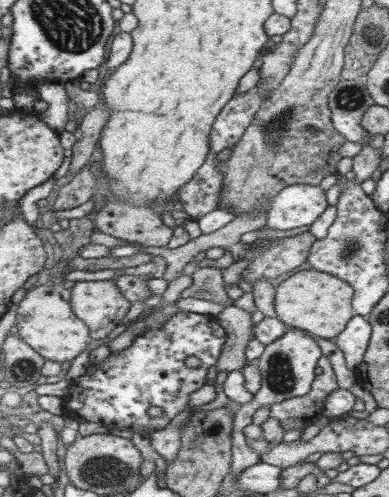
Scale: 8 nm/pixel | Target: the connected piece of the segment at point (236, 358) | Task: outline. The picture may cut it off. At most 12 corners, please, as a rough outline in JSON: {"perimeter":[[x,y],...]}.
{"perimeter":[[227,306],[216,316],[226,342],[216,370],[245,366],[252,312]]}

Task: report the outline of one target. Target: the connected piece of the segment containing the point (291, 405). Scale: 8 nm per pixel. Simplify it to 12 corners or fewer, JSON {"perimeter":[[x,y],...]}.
{"perimeter":[[330,360],[304,396],[270,406],[284,431],[302,430],[324,414],[324,400],[339,388]]}

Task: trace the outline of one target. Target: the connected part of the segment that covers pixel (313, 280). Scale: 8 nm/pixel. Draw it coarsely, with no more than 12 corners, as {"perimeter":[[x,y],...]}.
{"perimeter":[[316,269],[276,287],[288,327],[334,338],[356,314],[353,288]]}

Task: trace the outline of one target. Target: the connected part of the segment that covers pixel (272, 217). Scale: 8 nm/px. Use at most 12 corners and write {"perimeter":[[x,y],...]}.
{"perimeter":[[288,185],[264,227],[310,226],[327,210],[322,186]]}

